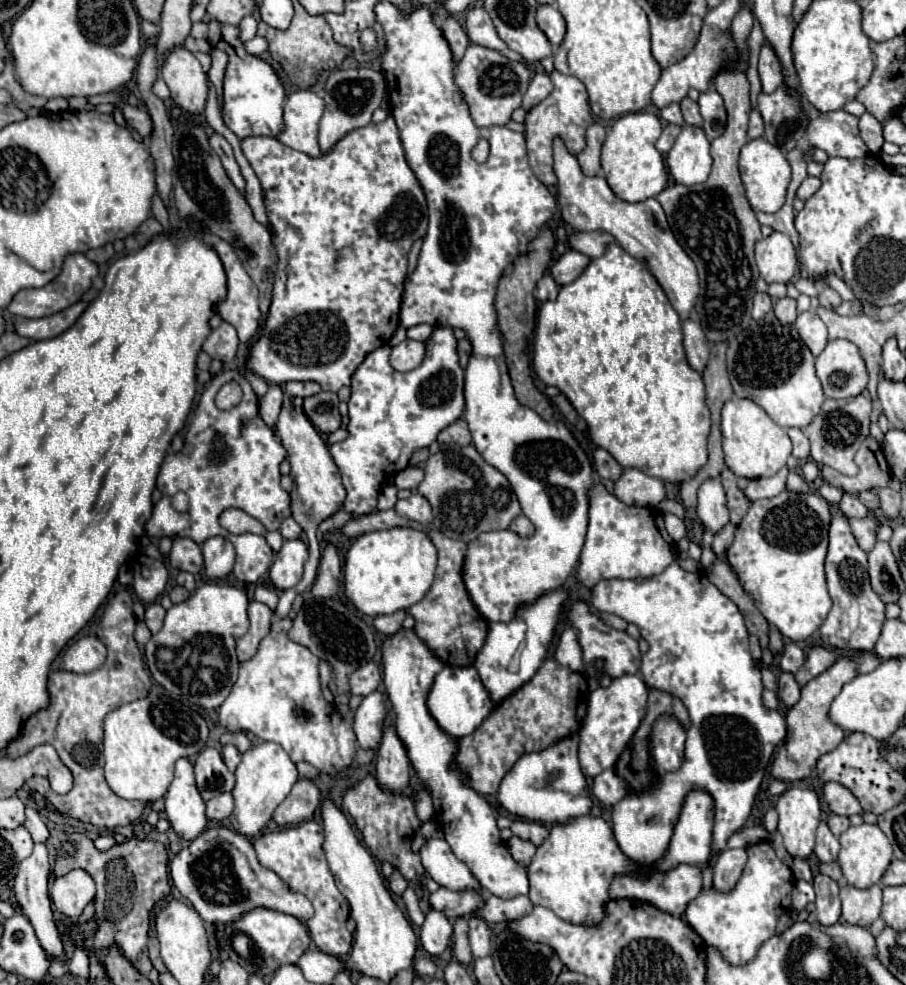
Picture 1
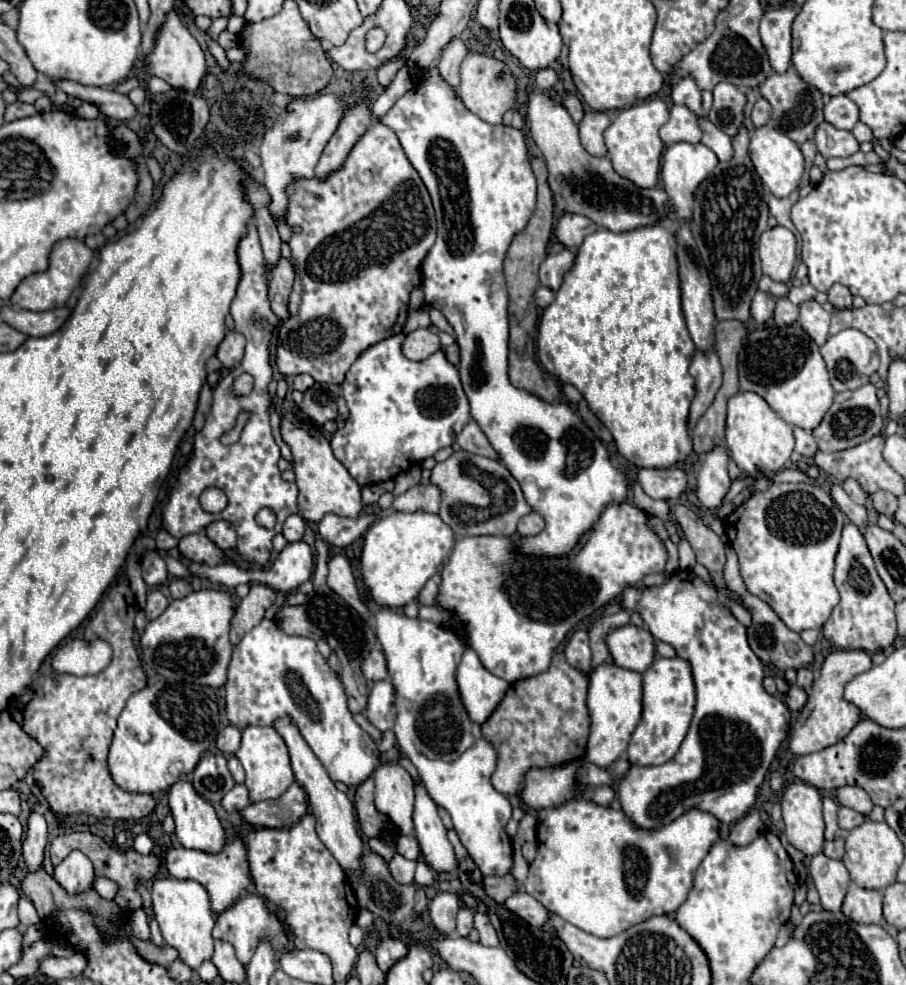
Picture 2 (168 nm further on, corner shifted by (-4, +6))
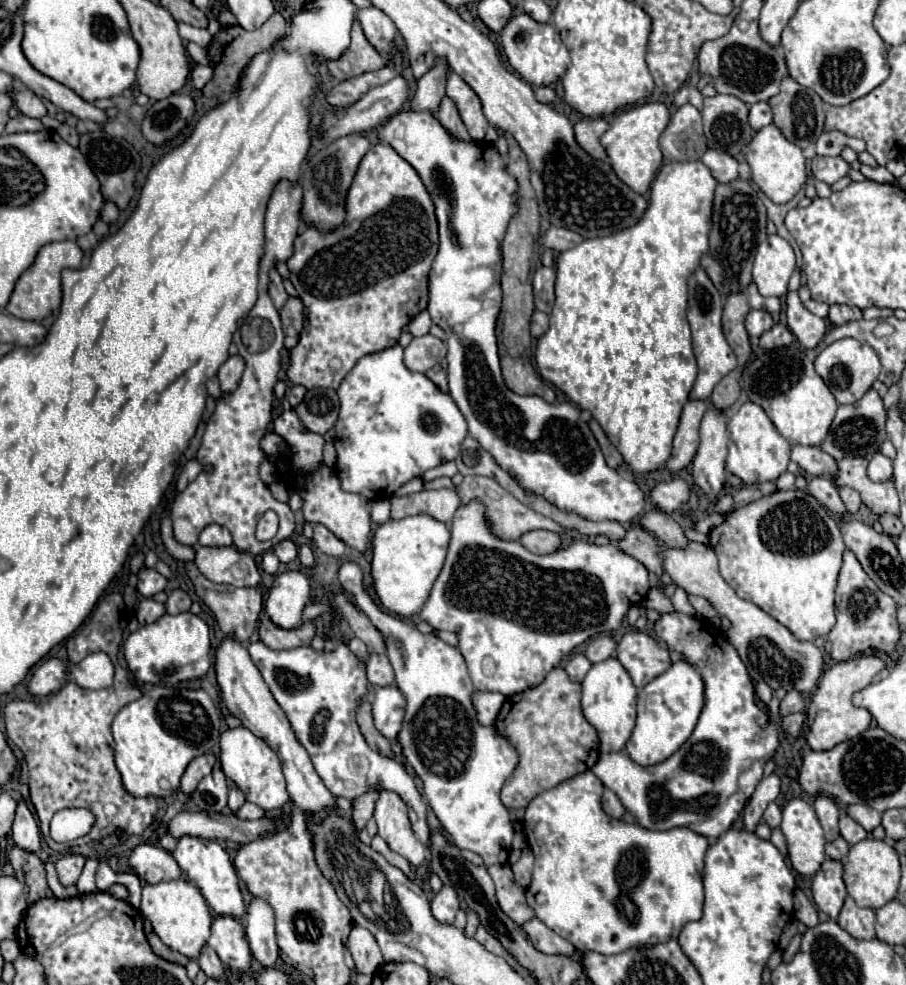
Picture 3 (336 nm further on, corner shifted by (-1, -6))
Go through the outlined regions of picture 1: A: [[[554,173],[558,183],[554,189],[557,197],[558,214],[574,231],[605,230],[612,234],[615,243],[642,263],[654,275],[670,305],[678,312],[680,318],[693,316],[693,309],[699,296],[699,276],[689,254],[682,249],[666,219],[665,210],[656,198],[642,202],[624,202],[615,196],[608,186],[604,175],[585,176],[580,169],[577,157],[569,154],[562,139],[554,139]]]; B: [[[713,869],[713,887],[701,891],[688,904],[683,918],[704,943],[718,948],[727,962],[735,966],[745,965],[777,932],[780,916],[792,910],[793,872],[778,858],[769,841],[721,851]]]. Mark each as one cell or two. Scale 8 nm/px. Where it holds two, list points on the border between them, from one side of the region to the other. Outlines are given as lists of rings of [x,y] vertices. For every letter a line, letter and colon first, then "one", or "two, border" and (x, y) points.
A: one
B: two, border (746, 848), (746, 861), (734, 887), (726, 892), (719, 892), (712, 887)

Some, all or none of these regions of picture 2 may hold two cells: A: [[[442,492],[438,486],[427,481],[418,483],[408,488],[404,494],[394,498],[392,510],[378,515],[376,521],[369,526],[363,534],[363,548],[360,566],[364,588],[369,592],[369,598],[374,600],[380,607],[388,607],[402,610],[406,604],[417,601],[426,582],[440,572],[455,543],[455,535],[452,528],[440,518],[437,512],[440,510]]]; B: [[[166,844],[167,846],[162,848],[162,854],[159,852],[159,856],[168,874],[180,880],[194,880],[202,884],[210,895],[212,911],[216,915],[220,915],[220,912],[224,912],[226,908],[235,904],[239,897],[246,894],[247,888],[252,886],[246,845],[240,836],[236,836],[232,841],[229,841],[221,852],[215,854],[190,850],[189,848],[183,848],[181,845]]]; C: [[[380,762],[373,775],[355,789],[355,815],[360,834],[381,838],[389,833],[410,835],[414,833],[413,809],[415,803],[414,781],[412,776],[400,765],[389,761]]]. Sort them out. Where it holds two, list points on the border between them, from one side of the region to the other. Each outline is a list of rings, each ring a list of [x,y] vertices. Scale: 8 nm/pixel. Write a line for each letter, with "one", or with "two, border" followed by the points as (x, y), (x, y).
A: two, border (392, 510), (406, 512), (423, 510), (436, 513)
B: one
C: two, border (373, 775), (374, 805), (394, 826), (397, 832)

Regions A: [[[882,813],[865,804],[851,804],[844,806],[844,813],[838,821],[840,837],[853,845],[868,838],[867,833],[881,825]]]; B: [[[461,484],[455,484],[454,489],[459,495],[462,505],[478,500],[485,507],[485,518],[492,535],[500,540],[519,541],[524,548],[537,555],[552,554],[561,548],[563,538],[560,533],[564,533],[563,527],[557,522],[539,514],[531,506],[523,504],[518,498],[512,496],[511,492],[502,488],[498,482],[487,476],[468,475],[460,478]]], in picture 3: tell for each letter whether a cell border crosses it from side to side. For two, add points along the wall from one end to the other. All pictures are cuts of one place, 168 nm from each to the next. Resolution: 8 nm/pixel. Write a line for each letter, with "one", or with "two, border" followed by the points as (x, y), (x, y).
A: two, border (843, 813), (848, 814), (867, 832)
B: two, border (559, 533), (549, 529), (531, 529), (525, 532), (518, 540)

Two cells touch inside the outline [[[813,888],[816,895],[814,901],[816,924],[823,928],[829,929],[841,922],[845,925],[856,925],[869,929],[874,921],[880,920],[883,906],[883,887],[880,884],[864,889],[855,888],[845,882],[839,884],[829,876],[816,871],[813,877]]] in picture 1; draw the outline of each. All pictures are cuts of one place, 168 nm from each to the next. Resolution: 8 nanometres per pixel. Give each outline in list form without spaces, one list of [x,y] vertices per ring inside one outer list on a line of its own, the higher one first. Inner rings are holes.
[[[815,872],[813,877],[813,888],[816,895],[814,915],[816,924],[823,928],[829,929],[841,921],[839,887],[840,884],[830,879],[829,876]]]
[[[842,882],[839,897],[841,923],[869,929],[874,921],[880,920],[883,906],[883,887],[880,884],[860,889]]]

